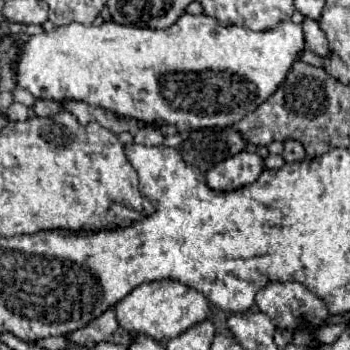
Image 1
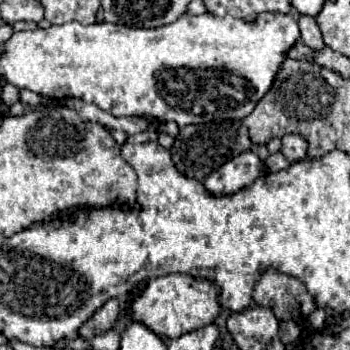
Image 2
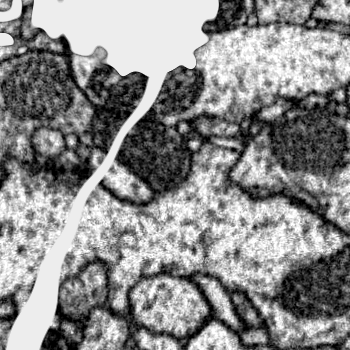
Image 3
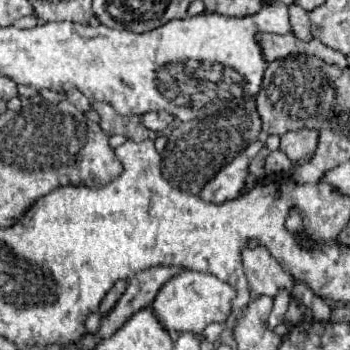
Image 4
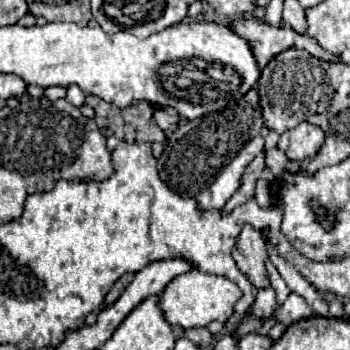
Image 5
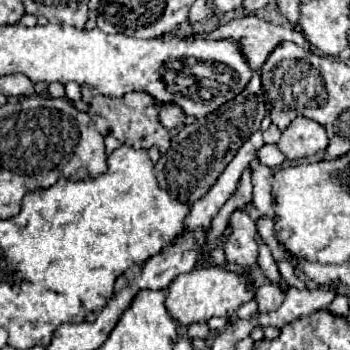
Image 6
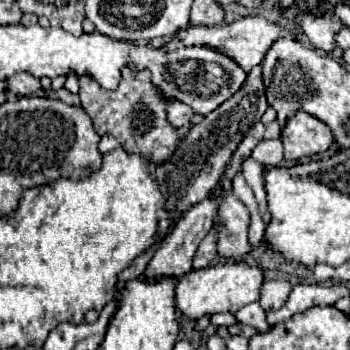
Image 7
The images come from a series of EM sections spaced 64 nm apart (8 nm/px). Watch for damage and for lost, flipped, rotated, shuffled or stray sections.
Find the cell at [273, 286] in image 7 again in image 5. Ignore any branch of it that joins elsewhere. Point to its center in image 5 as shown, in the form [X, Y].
[266, 304]

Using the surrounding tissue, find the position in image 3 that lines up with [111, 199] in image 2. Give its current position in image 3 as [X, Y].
[244, 203]

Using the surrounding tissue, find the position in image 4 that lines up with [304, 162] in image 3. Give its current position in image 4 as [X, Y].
[54, 157]

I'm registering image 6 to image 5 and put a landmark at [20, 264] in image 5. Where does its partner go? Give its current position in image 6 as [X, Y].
[20, 264]

